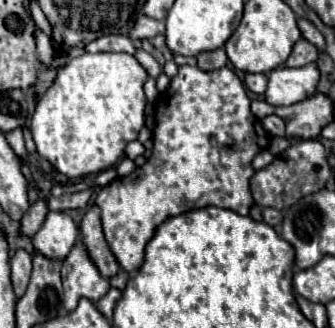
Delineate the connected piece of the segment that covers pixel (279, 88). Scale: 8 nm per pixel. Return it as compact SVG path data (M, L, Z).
M315 64L301 68L275 68L269 74L265 100L271 106L291 106L317 90L319 70Z

